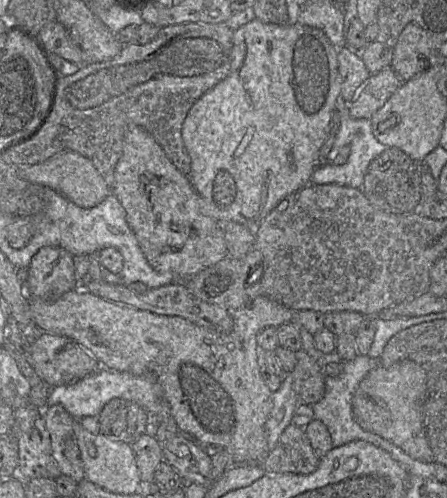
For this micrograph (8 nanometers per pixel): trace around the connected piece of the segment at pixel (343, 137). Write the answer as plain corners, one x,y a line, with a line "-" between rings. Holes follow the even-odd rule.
341,103
338,106
340,113
340,127
336,134
333,146
328,155
328,163
317,167
312,176
313,184
328,185
339,184
352,188
361,188
367,168
371,161
387,150
387,145
381,144
374,136
372,131
371,119
353,119
349,114
348,104
-
342,147
350,147
350,155
346,163
342,165
331,165

